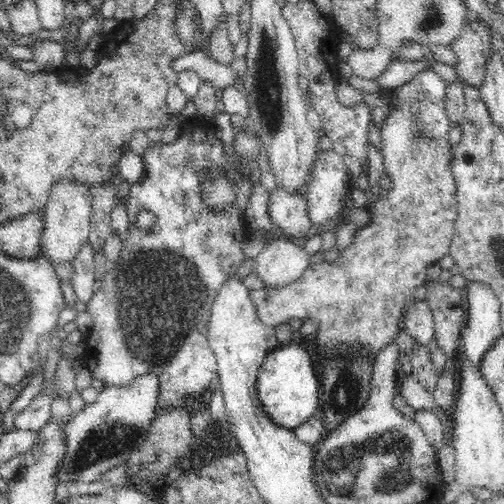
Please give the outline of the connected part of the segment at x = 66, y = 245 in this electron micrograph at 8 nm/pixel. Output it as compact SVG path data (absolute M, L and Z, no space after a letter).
M58 180L49 192L48 198L43 205L41 213L41 235L39 242L39 255L45 256L52 265L72 262L78 254L78 250L86 244L91 227L92 193L90 186L79 180Z

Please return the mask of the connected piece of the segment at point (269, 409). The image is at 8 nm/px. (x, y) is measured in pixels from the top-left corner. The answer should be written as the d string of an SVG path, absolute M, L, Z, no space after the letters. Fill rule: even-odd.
M296 338L286 346L277 344L266 356L259 368L257 399L260 400L260 407L264 407L264 416L272 419L272 423L295 429L311 416L320 413L321 385L314 370L312 357L304 340L300 342Z

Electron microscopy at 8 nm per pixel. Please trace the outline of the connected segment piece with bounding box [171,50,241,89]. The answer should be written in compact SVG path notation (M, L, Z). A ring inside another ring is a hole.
M192 51L175 58L171 67L177 72L190 69L198 73L201 81L206 81L216 88L234 86L241 77L236 76L236 71L230 64L220 64L211 57L211 53Z

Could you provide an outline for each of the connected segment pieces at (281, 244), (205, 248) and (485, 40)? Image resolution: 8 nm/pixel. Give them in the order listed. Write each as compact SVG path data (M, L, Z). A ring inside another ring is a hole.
M286 236L266 241L253 260L253 273L270 290L288 286L290 282L298 280L310 266L310 255L305 248L290 242Z
M196 115L183 122L176 142L150 143L146 148L142 174L138 182L131 184L127 194L130 225L118 260L108 269L100 287L87 302L87 312L91 314L94 326L86 334L88 346L82 366L88 368L94 379L108 387L128 387L138 376L156 374L160 381L158 411L184 406L190 410L190 402L198 402L209 394L209 385L217 376L217 361L207 338L212 303L222 284L236 274L246 257L240 242L250 232L244 216L253 187L248 176L239 174L236 196L220 212L209 210L200 196L198 184L204 177L202 171L208 166L217 166L220 173L226 173L228 169L238 170L242 166L234 154L225 151L227 144L216 139L210 129L210 121ZM142 210L149 210L156 217L152 230L147 233L134 223Z
M471 16L463 26L460 36L450 44L457 55L454 65L460 82L473 87L482 84L486 62L493 48L490 25L476 16Z

